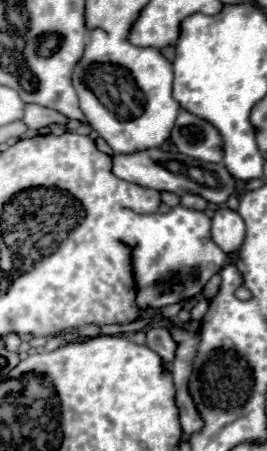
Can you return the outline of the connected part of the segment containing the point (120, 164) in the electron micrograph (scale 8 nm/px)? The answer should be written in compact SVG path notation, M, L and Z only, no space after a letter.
M160 148L136 152L136 154L114 154L114 168L112 172L128 182L134 182L144 188L152 188L158 192L174 192L178 196L182 194L198 194L204 200L212 204L226 204L230 194L236 190L236 178L228 172L224 164L210 164L210 162L200 162L192 160L190 156L184 154L170 154Z

